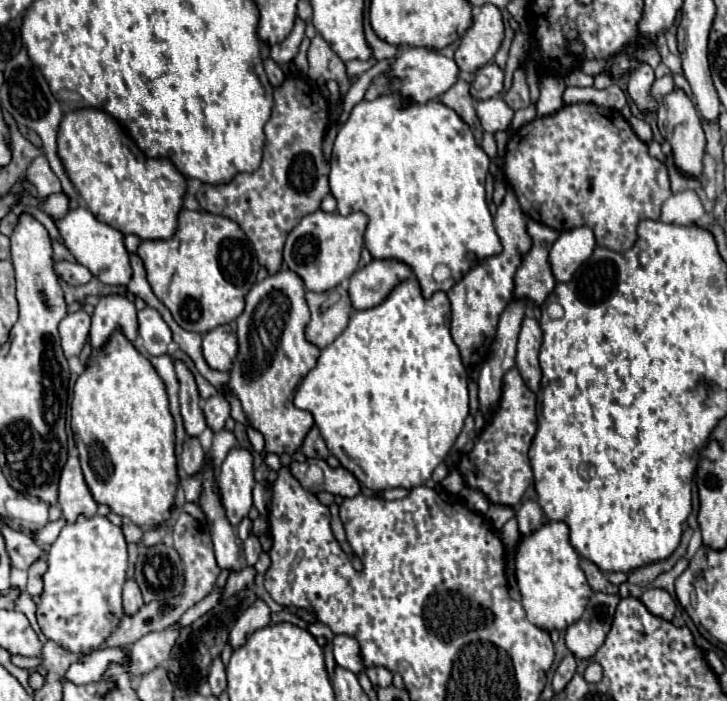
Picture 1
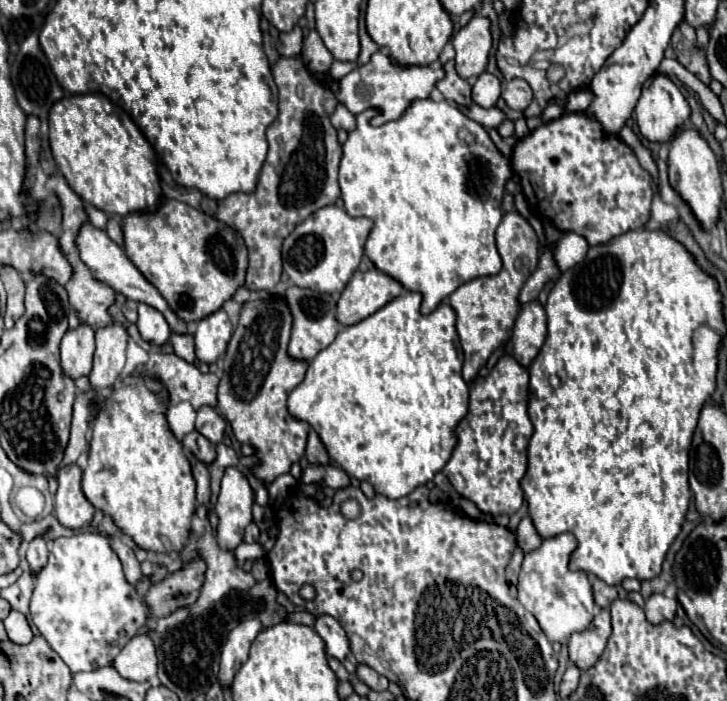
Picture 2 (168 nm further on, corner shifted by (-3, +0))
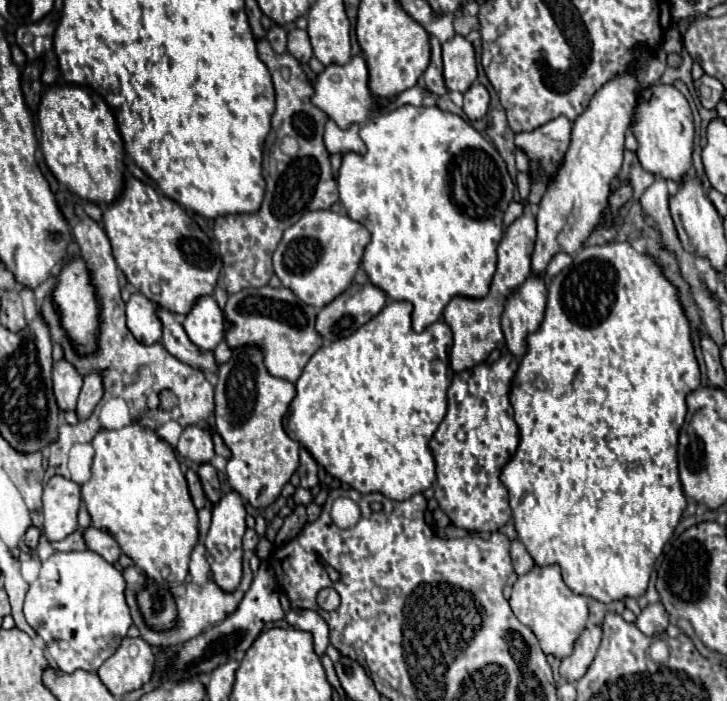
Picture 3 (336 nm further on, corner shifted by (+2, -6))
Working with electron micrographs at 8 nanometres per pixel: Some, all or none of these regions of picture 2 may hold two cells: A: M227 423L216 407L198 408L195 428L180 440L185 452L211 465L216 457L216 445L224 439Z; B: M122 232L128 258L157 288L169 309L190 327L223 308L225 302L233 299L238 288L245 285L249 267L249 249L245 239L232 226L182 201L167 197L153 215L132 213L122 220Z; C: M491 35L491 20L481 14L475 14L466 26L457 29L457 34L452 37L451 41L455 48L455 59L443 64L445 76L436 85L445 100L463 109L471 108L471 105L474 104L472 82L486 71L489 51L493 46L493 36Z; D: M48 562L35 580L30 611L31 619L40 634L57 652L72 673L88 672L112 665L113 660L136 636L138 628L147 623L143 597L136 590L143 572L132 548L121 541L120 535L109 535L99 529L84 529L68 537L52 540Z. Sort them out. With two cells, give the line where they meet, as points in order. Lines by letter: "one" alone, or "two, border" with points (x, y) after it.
A: two, border (193, 429), (197, 429), (215, 445)
B: one
C: two, border (454, 60), (456, 71), (471, 82)
D: two, border (111, 537), (111, 547), (120, 561), (125, 580), (135, 587)

